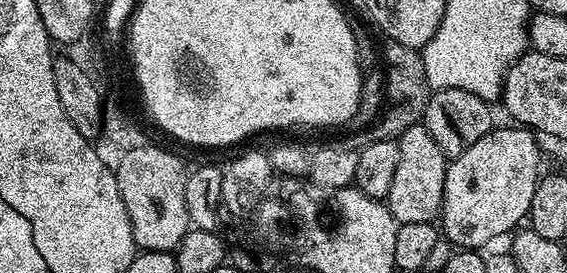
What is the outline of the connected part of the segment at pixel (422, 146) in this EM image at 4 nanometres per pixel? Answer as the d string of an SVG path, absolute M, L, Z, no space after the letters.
M422 123L408 127L408 131L404 131L404 135L399 137L397 142L400 147L400 159L396 163L396 175L392 178L390 190L384 199L385 203L399 225L424 223L425 221L433 222L442 211L444 179L446 178L446 166L448 164L447 155L444 151L440 151L436 139L432 139L432 135L428 133L425 124Z

